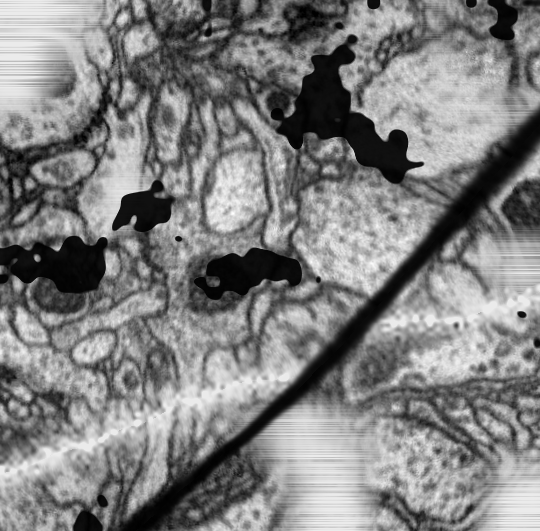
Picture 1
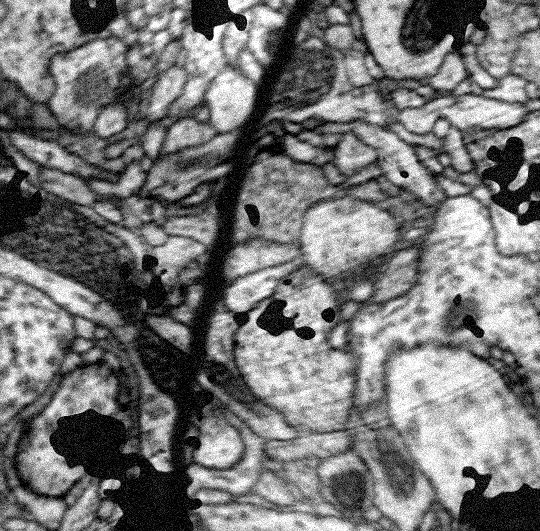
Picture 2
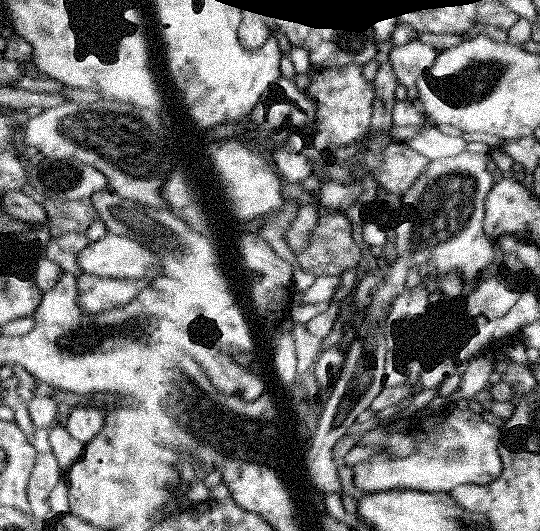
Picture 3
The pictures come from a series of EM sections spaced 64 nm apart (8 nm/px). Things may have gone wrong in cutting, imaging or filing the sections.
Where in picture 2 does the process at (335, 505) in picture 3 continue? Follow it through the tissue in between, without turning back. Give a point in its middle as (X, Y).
(132, 179)

